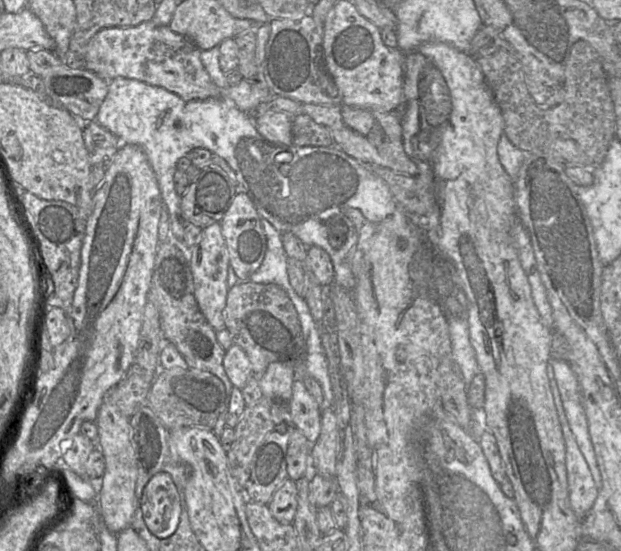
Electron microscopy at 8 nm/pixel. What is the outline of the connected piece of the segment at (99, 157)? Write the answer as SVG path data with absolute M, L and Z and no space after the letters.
M96 121L84 123L82 135L91 165L106 170L122 144L120 140Z

